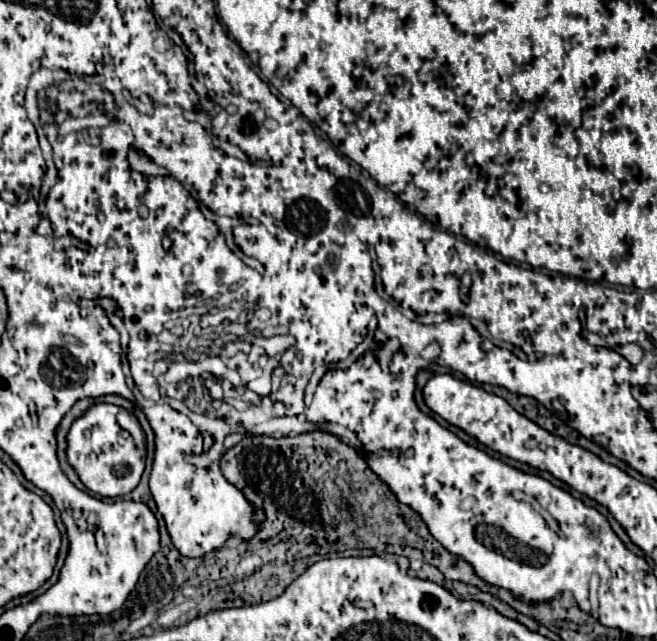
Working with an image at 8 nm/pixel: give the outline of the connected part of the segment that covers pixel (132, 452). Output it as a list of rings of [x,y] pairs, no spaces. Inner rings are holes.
[[[94,403],[82,417],[74,419],[66,437],[68,463],[74,467],[80,481],[92,489],[92,493],[102,497],[118,497],[130,493],[138,485],[140,473],[144,471],[144,455],[136,449],[130,433],[116,423],[118,411],[118,405]]]

